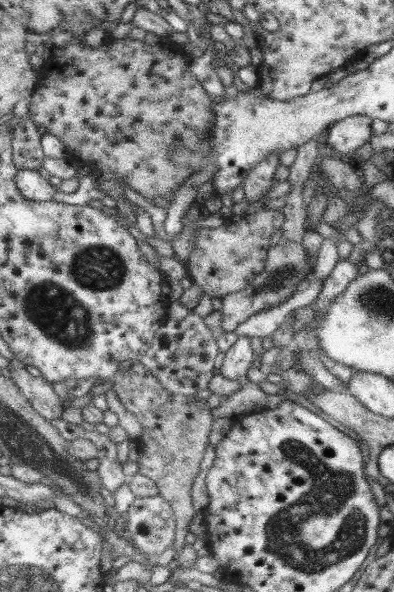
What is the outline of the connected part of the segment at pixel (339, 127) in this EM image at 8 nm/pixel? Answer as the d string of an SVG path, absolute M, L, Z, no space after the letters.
M357 114L330 125L327 144L337 155L356 155L356 151L369 143L372 136L373 118Z

